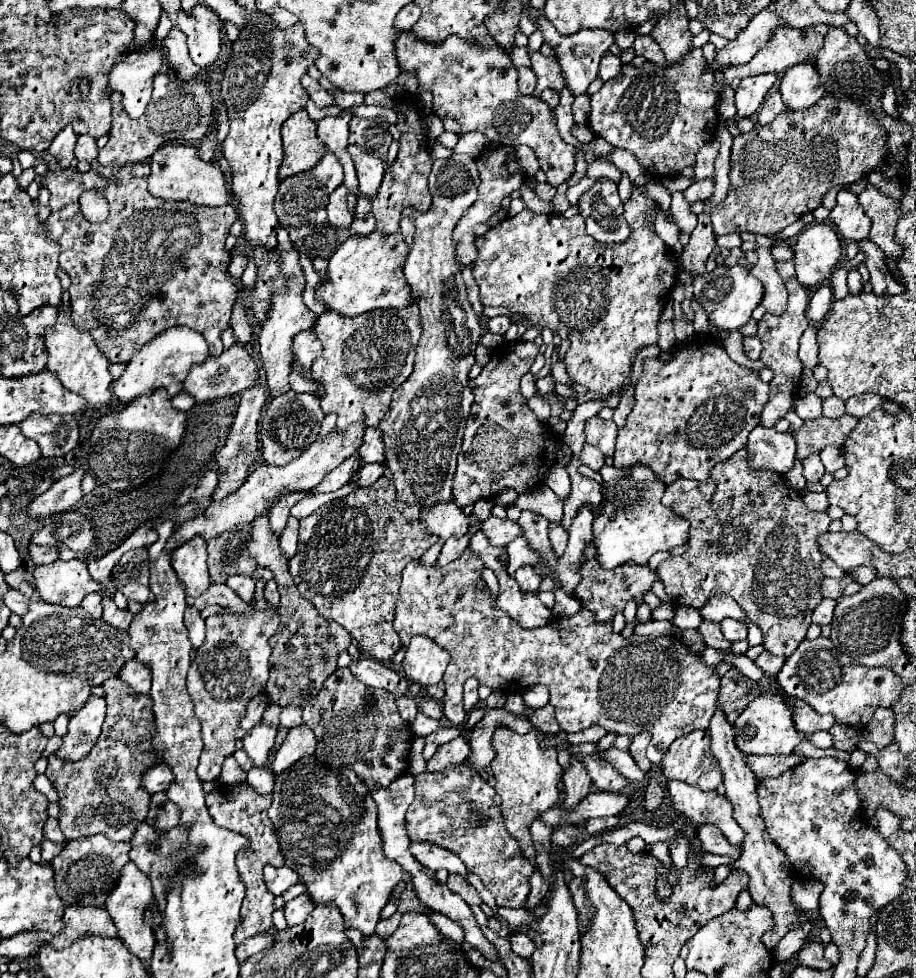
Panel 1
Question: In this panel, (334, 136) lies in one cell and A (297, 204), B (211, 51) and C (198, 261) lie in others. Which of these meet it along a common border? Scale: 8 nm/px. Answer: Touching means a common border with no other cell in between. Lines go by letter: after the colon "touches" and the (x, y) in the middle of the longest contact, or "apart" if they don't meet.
A: touches (338, 162)
B: apart
C: apart

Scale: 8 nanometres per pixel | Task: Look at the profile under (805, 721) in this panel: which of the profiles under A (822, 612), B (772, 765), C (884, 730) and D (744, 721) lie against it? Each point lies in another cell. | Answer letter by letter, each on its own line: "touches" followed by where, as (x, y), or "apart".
A: apart
B: apart
C: apart
D: touches (792, 717)

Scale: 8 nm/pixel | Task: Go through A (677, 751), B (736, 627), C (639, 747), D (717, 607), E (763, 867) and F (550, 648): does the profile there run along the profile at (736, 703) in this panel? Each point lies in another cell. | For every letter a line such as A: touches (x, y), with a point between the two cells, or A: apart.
A: apart
B: apart
C: apart
D: apart
E: touches (724, 715)
F: touches (718, 692)

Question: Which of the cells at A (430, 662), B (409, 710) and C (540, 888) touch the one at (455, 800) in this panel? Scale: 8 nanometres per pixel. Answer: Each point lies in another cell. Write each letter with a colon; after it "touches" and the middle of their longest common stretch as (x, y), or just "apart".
A: apart
B: apart
C: touches (529, 887)

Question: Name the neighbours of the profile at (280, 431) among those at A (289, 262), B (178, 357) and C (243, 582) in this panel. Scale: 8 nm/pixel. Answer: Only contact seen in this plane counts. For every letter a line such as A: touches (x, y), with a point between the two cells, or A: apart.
A: touches (280, 395)
B: apart
C: apart

